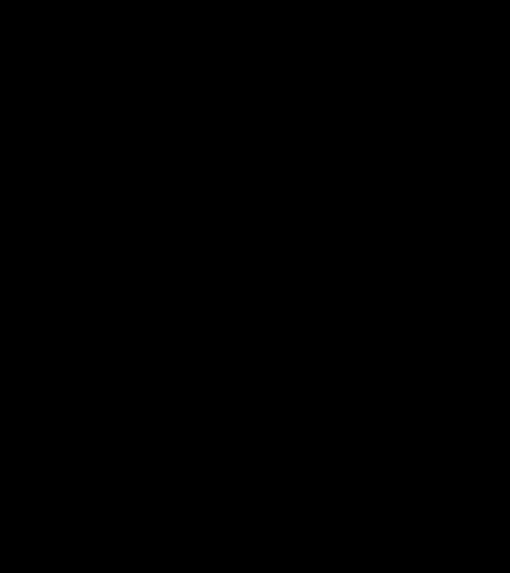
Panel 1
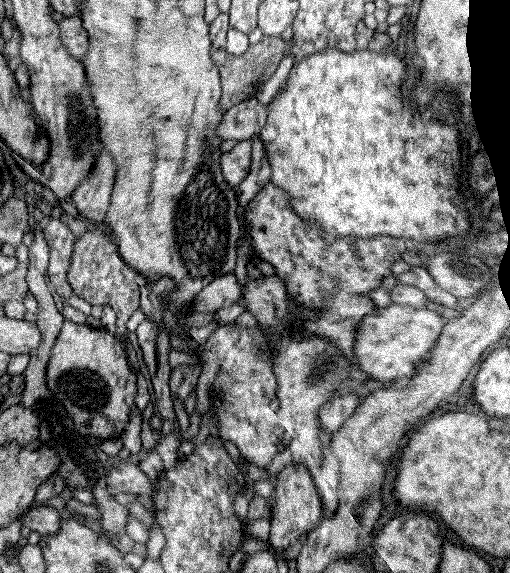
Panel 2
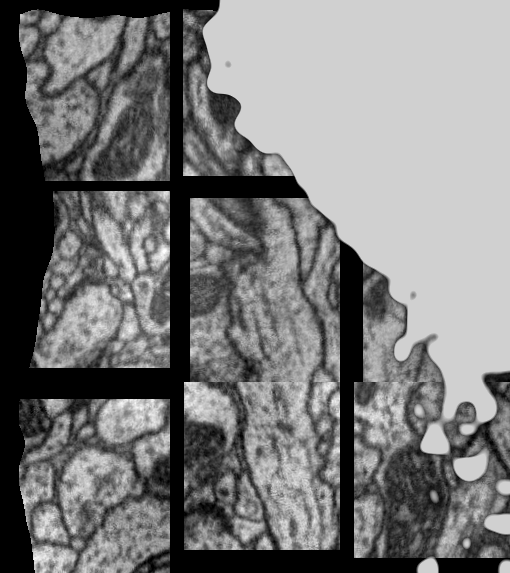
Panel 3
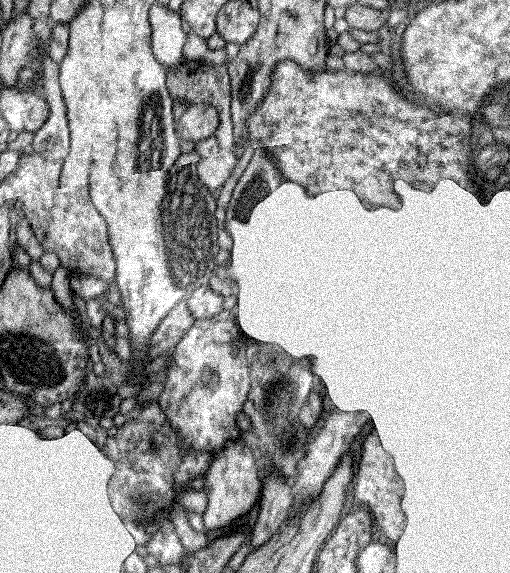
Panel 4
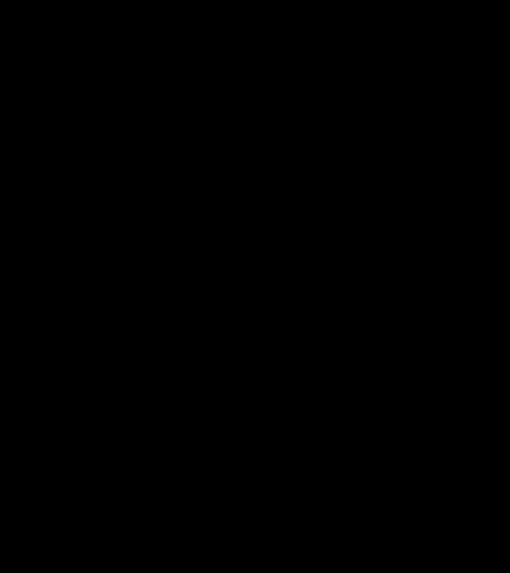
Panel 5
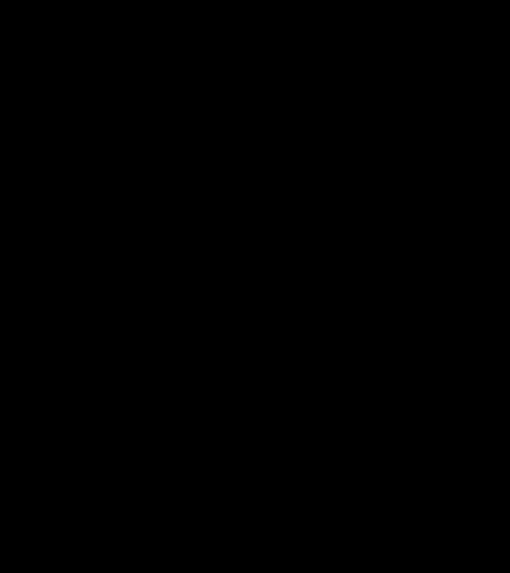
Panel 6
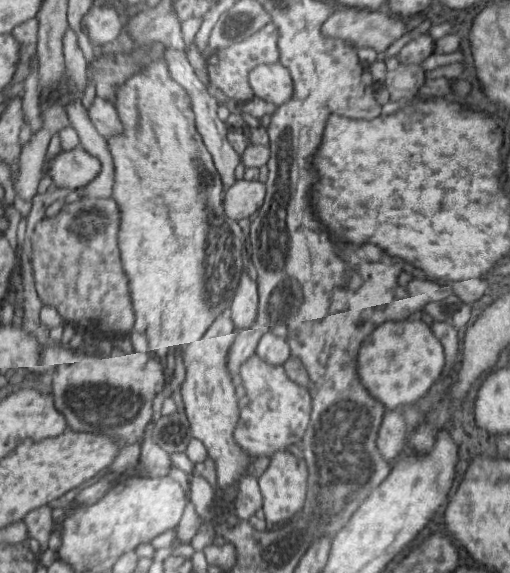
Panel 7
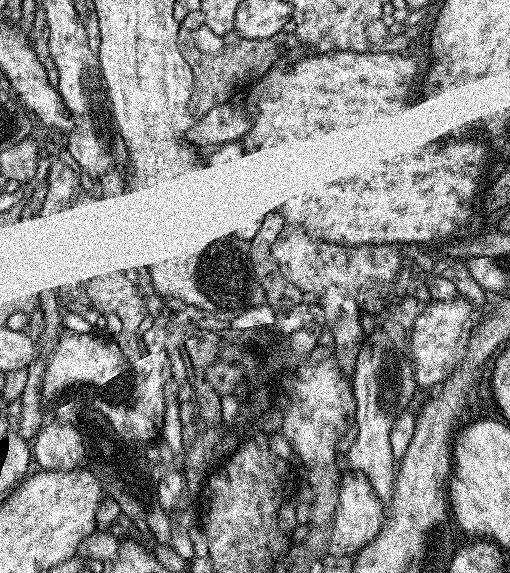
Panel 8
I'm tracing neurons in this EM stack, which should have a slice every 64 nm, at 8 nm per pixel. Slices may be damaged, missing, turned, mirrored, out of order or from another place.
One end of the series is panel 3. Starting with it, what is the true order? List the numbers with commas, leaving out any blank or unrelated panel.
3, 7, 4, 2, 8

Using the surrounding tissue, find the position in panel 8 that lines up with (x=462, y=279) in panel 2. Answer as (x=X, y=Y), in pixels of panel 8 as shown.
(x=494, y=270)

